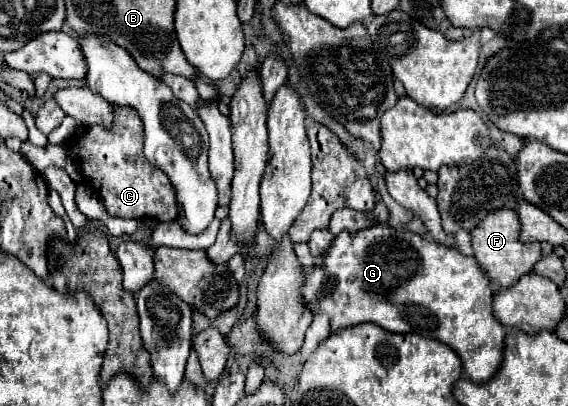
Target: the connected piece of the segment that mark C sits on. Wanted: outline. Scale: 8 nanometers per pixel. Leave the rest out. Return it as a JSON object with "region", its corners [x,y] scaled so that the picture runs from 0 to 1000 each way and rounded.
{"region":[[[201,256],[197,261],[197,276],[201,276],[201,296],[197,296],[197,310],[151,310],[144,315],[127,345],[113,350],[113,360],[92,360],[92,355],[81,355],[74,365],[60,360],[53,345],[46,345],[35,365],[35,379],[49,394],[49,404],[56,404],[56,414],[63,414],[67,424],[77,424],[85,409],[116,409],[116,394],[127,394],[137,414],[141,414],[141,429],[144,429],[144,443],[155,438],[155,429],[162,433],[176,433],[176,448],[169,458],[173,468],[173,483],[187,512],[187,522],[194,532],[204,532],[204,537],[264,537],[264,542],[278,542],[278,547],[303,547],[313,537],[317,527],[317,502],[313,502],[313,488],[310,488],[310,468],[299,448],[299,438],[282,424],[282,414],[271,414],[271,404],[264,404],[250,374],[254,365],[254,305],[243,286],[243,276],[229,261],[208,261]]]}

